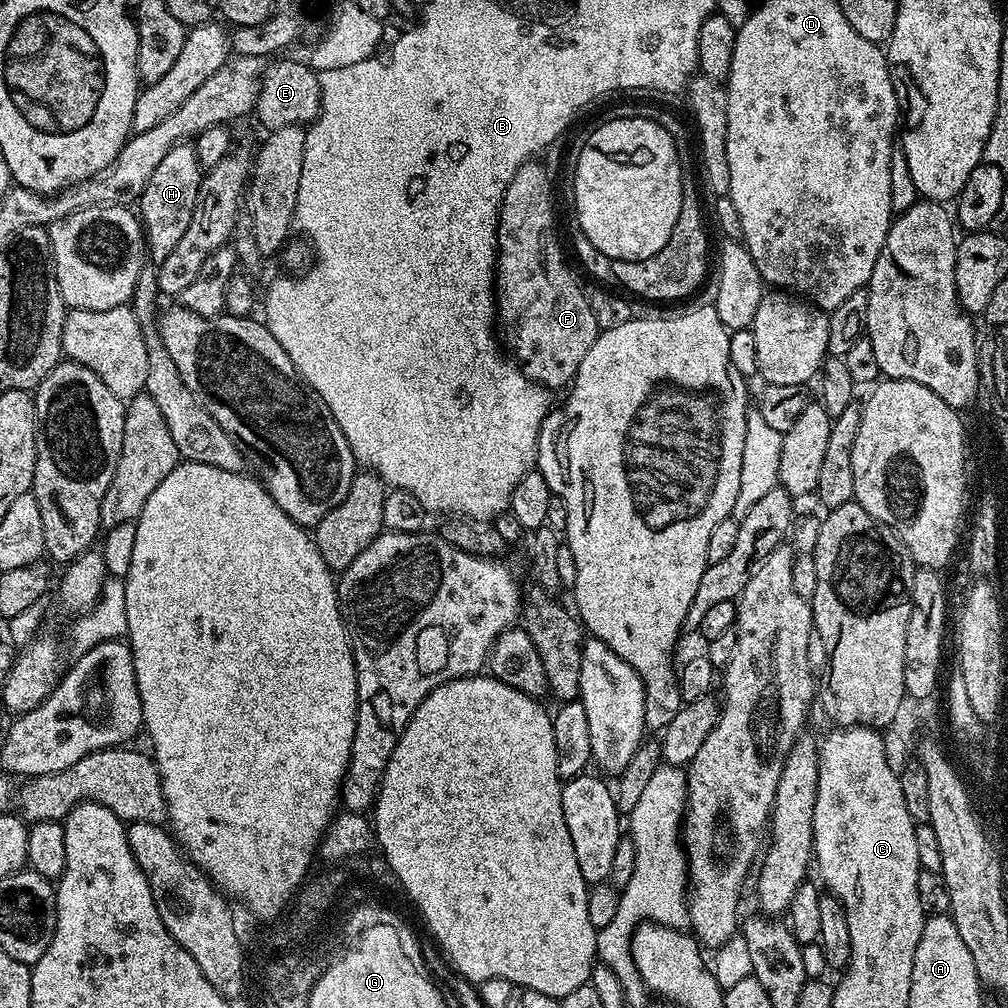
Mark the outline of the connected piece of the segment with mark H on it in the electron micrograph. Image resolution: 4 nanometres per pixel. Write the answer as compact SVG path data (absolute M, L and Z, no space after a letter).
M188 142L176 144L174 150L170 150L170 154L162 158L162 162L158 162L158 170L150 174L150 182L146 182L138 201L138 215L146 239L146 256L151 263L153 260L153 265L159 266L166 258L170 258L170 253L173 252L174 246L178 246L182 234L186 234L194 202L198 202L201 179L202 169L195 147Z

